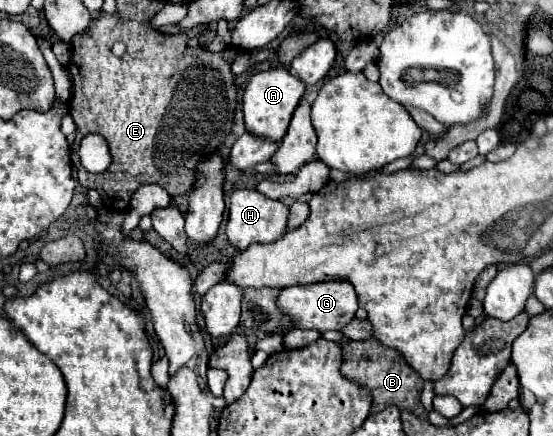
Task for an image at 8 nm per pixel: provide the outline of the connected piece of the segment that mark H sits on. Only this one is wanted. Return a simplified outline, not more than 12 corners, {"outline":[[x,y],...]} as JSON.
{"outline":[[255,189],[231,195],[225,235],[239,251],[285,233],[289,207]]}

